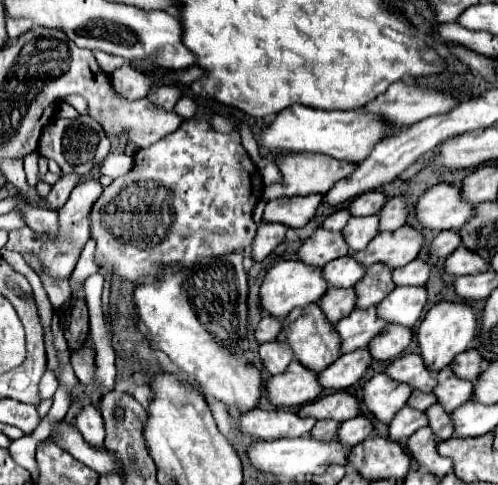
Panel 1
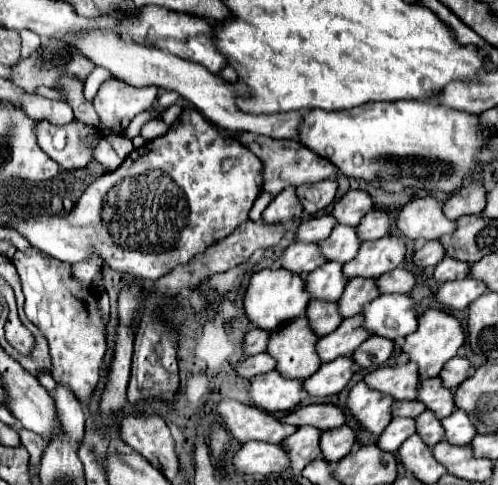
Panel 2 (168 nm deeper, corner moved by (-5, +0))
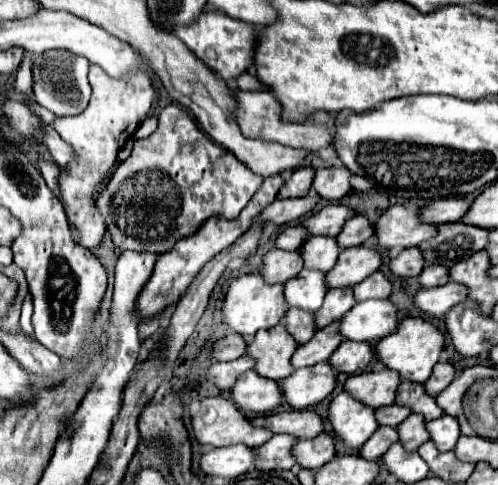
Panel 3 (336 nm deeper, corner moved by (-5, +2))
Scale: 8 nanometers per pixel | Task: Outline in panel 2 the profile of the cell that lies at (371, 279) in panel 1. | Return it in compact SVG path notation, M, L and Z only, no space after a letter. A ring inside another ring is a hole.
M352 278L348 280L342 298L338 300L338 312L342 318L356 316L374 298L378 298L378 288L372 278Z

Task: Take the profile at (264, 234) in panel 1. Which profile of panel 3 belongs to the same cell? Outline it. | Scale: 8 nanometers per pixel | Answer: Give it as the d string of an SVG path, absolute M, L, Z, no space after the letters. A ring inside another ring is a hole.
M298 168L288 180L286 184L280 188L278 198L304 198L308 196L310 188L312 188L312 178L314 178L314 170L312 168Z

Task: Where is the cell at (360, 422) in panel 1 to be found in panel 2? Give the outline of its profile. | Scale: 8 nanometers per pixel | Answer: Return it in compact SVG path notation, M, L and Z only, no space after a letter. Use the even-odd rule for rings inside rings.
M338 426L338 428L322 432L322 440L320 440L322 458L330 460L330 464L336 464L352 450L354 440L356 440L356 434L348 426Z

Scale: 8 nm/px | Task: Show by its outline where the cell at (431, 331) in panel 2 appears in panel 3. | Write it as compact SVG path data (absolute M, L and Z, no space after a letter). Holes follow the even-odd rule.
M420 316L416 318L404 318L398 326L398 330L386 338L382 338L376 344L376 354L384 366L390 370L396 370L402 380L412 382L426 382L432 376L434 364L440 360L440 354L444 350L446 334L440 330L432 320L424 320Z

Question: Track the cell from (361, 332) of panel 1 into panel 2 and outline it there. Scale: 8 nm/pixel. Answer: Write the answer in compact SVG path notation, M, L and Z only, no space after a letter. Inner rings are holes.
M360 314L354 318L344 318L342 324L334 332L318 338L316 352L322 362L332 362L340 356L350 356L368 336L370 332L362 328Z

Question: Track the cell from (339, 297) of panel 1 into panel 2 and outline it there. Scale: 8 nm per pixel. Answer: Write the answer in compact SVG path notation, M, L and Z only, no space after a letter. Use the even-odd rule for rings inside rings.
M320 300L308 302L306 318L308 318L308 326L312 328L312 332L316 336L326 336L326 334L334 332L338 328L338 324L342 322L342 318L336 310L336 302L320 302Z

